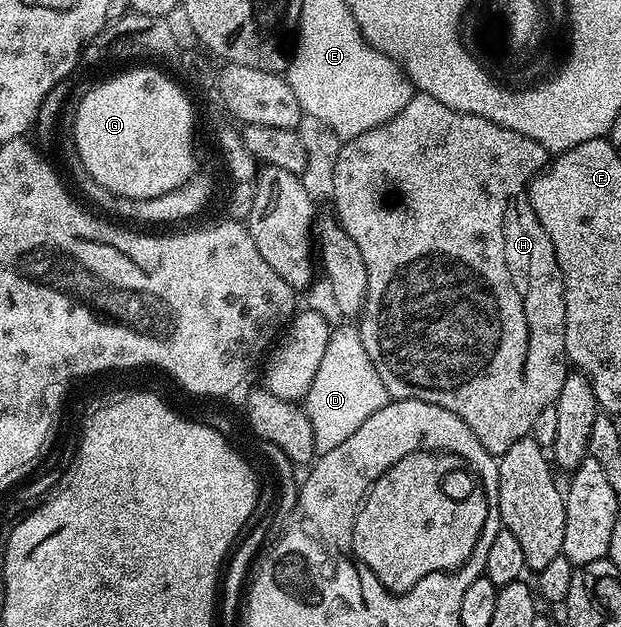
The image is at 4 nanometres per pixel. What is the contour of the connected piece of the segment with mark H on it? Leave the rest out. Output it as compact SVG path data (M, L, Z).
M415 93L409 105L405 105L397 117L346 140L334 166L333 191L329 198L331 203L335 202L333 214L345 233L353 237L357 249L361 249L365 273L369 273L369 293L365 297L363 313L357 319L359 336L390 398L429 401L457 413L457 417L461 417L461 421L465 421L465 425L477 433L477 441L496 457L503 455L513 441L530 436L537 413L555 406L555 399L561 393L561 385L565 385L565 377L569 373L565 349L563 274L557 265L553 241L549 241L549 233L545 233L527 199L527 186L548 163L549 152L545 145L533 141L533 137L521 137L521 133L513 129L485 121L485 117L449 109L449 105L441 105L437 97Z

